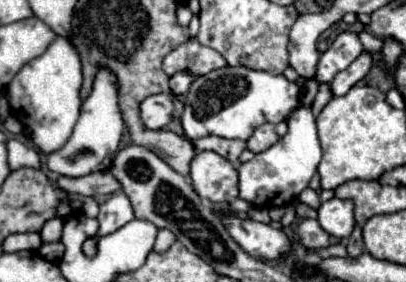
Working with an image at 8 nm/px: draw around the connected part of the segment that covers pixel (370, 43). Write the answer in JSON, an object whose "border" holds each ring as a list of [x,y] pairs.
{"border":[[[360,31],[358,35],[360,35],[360,41],[362,41],[362,45],[364,45],[366,51],[376,51],[376,53],[382,51],[382,47],[384,47],[384,39],[374,37],[374,35],[368,33],[368,31]]]}

